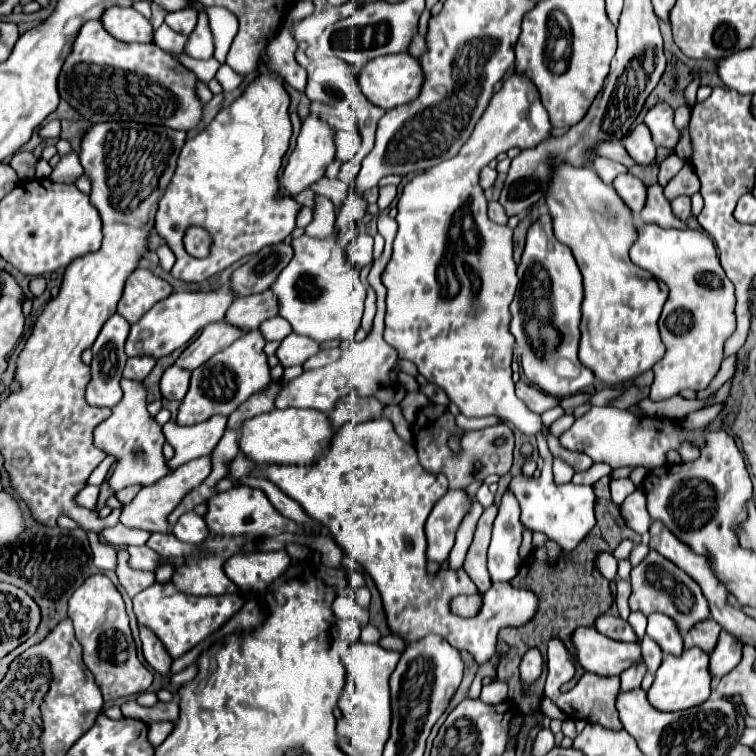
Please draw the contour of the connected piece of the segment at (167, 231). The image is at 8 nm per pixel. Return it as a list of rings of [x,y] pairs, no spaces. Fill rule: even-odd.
[[[260,68],[260,76],[244,90],[240,98],[236,98],[230,106],[222,108],[216,118],[192,140],[186,140],[174,176],[168,184],[166,194],[158,202],[154,228],[158,236],[168,244],[168,248],[176,256],[176,264],[170,274],[184,282],[200,282],[210,278],[212,274],[228,268],[244,256],[260,252],[268,244],[278,244],[296,228],[296,216],[302,208],[292,198],[276,198],[278,190],[278,172],[282,166],[282,158],[288,150],[288,142],[292,136],[292,124],[288,118],[290,98],[282,86],[282,80],[270,70]],[[190,226],[200,226],[208,230],[212,238],[210,254],[206,258],[194,258],[184,250],[184,234]]]

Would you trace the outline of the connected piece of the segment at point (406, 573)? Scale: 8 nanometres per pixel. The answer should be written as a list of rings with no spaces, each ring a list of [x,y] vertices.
[[[388,418],[368,420],[368,422],[362,422],[362,424],[352,424],[352,422],[344,424],[344,428],[338,429],[338,432],[334,434],[328,452],[326,452],[316,464],[312,464],[312,466],[254,464],[254,476],[260,476],[260,478],[266,478],[266,480],[274,482],[286,496],[290,496],[292,500],[296,500],[296,502],[304,508],[304,512],[306,512],[310,518],[314,518],[314,520],[320,522],[324,528],[328,528],[330,534],[332,534],[332,538],[336,540],[336,544],[338,544],[352,560],[356,560],[358,564],[364,566],[364,570],[374,578],[374,582],[376,582],[376,586],[378,586],[378,590],[380,590],[380,596],[382,596],[382,602],[384,602],[384,612],[386,612],[390,630],[392,630],[394,634],[400,634],[400,636],[406,638],[408,642],[420,640],[420,638],[424,638],[424,636],[430,633],[438,634],[438,636],[442,636],[444,640],[448,640],[448,644],[454,646],[456,650],[466,650],[466,652],[470,652],[470,654],[474,656],[474,660],[482,666],[484,662],[488,662],[488,658],[492,658],[492,654],[494,654],[494,650],[496,650],[496,636],[498,636],[500,628],[504,628],[504,626],[522,626],[522,624],[526,624],[526,622],[536,614],[536,610],[538,610],[538,598],[536,598],[534,592],[512,588],[508,582],[496,582],[496,584],[492,584],[492,586],[486,590],[486,596],[484,596],[484,600],[482,600],[480,614],[476,614],[476,616],[472,616],[472,618],[462,618],[462,616],[456,616],[456,614],[450,612],[450,602],[452,602],[456,596],[462,596],[462,594],[478,594],[478,588],[474,586],[474,582],[468,578],[468,574],[466,574],[462,568],[460,568],[460,570],[450,570],[450,568],[448,568],[448,570],[440,570],[440,572],[436,572],[434,576],[428,576],[428,574],[426,574],[426,536],[424,536],[424,522],[426,522],[426,518],[428,518],[432,506],[448,492],[448,480],[444,478],[444,474],[430,474],[430,472],[426,472],[426,470],[420,466],[414,444],[404,442],[404,440],[396,434],[396,430],[394,430],[394,426],[392,426],[392,422],[390,422]]]

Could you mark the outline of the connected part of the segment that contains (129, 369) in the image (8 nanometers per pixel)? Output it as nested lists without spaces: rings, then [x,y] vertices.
[[[136,356],[136,358],[128,358],[126,368],[124,368],[124,378],[132,378],[132,380],[144,380],[150,370],[154,368],[156,360],[150,356]]]

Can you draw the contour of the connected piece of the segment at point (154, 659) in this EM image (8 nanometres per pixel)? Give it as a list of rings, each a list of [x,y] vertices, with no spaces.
[[[140,626],[140,638],[142,638],[142,652],[144,652],[144,658],[146,662],[160,674],[168,674],[170,670],[170,664],[172,664],[172,658],[168,656],[164,644],[156,638],[156,634],[152,634],[148,628]]]

